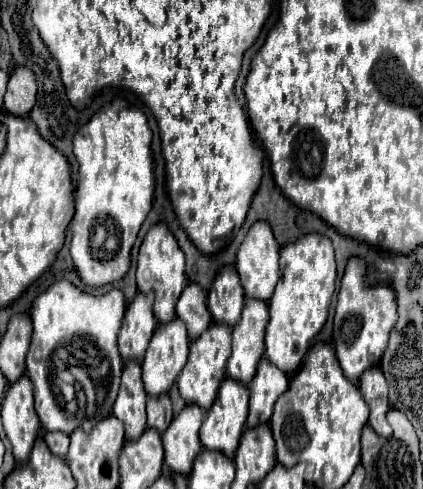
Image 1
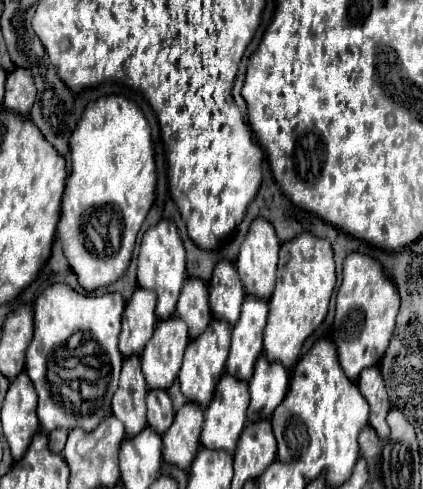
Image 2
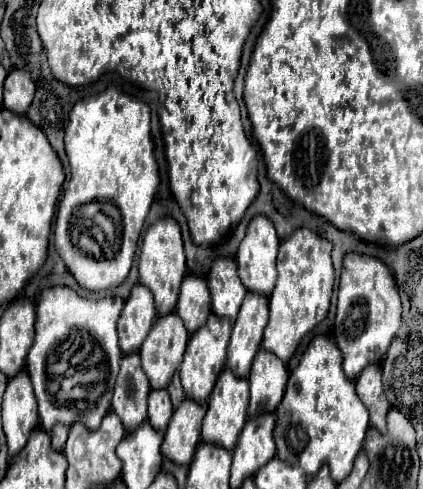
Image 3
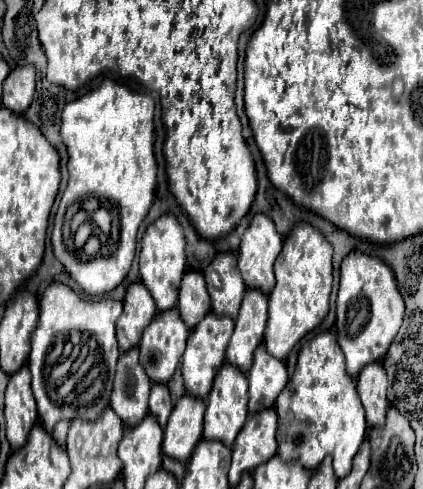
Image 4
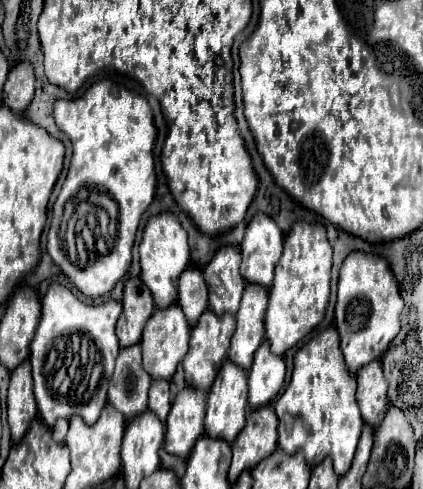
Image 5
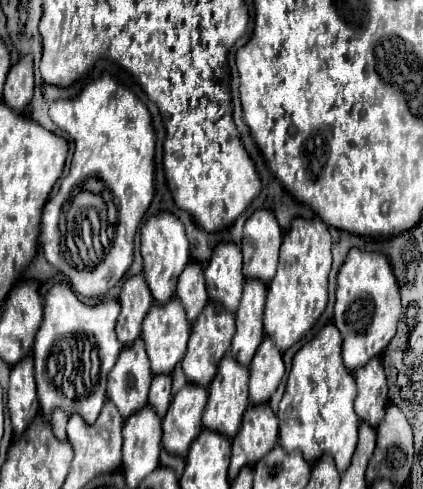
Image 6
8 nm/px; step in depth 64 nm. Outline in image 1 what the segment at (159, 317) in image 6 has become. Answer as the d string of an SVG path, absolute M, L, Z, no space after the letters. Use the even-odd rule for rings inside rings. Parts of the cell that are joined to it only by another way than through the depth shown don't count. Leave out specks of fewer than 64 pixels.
M180 318L172 320L172 324L158 324L142 360L144 388L150 396L170 390L186 364L188 344L188 332Z

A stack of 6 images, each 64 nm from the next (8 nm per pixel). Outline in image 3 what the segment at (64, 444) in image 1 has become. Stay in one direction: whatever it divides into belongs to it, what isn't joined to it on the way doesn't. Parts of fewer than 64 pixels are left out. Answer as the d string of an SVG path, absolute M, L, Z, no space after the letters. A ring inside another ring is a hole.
M56 424L56 428L52 428L52 446L56 450L62 450L62 446L66 444L66 438L68 438L68 426L66 424Z

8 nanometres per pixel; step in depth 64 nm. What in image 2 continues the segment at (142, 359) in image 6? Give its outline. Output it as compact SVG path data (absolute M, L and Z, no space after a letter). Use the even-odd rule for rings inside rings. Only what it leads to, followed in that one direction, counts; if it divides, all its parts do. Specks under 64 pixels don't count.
M124 358L120 386L112 398L112 412L124 424L126 436L136 436L146 426L146 380L140 372L140 358Z

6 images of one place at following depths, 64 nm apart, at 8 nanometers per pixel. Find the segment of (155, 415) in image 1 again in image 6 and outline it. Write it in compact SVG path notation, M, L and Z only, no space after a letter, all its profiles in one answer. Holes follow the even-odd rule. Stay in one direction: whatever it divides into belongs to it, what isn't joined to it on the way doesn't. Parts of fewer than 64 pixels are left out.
M154 374L152 376L152 388L150 388L148 402L156 408L158 416L164 416L170 406L170 398L172 398L170 386L172 386L172 378L168 374Z

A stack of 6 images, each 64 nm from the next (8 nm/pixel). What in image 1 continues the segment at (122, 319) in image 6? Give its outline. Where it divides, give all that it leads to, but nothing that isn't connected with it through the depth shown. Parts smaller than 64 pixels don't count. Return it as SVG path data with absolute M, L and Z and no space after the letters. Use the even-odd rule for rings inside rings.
M138 292L126 308L124 324L118 334L118 350L124 360L142 360L152 338L154 328L158 326L152 312L152 296Z

